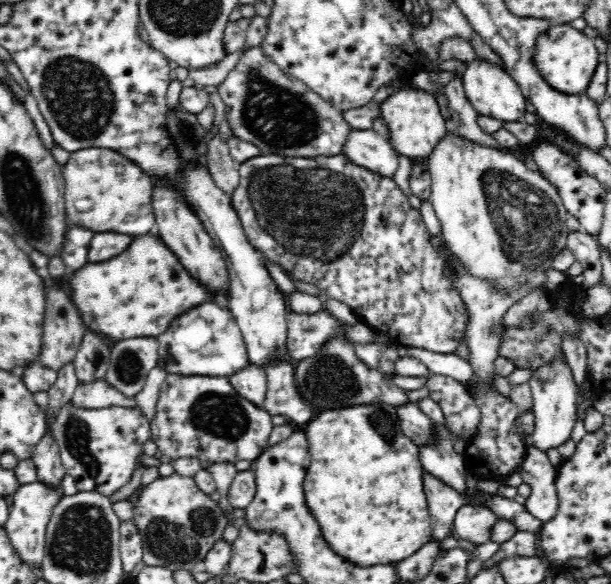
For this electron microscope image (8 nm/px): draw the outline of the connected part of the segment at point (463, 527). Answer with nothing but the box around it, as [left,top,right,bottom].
[455,504,499,545]

